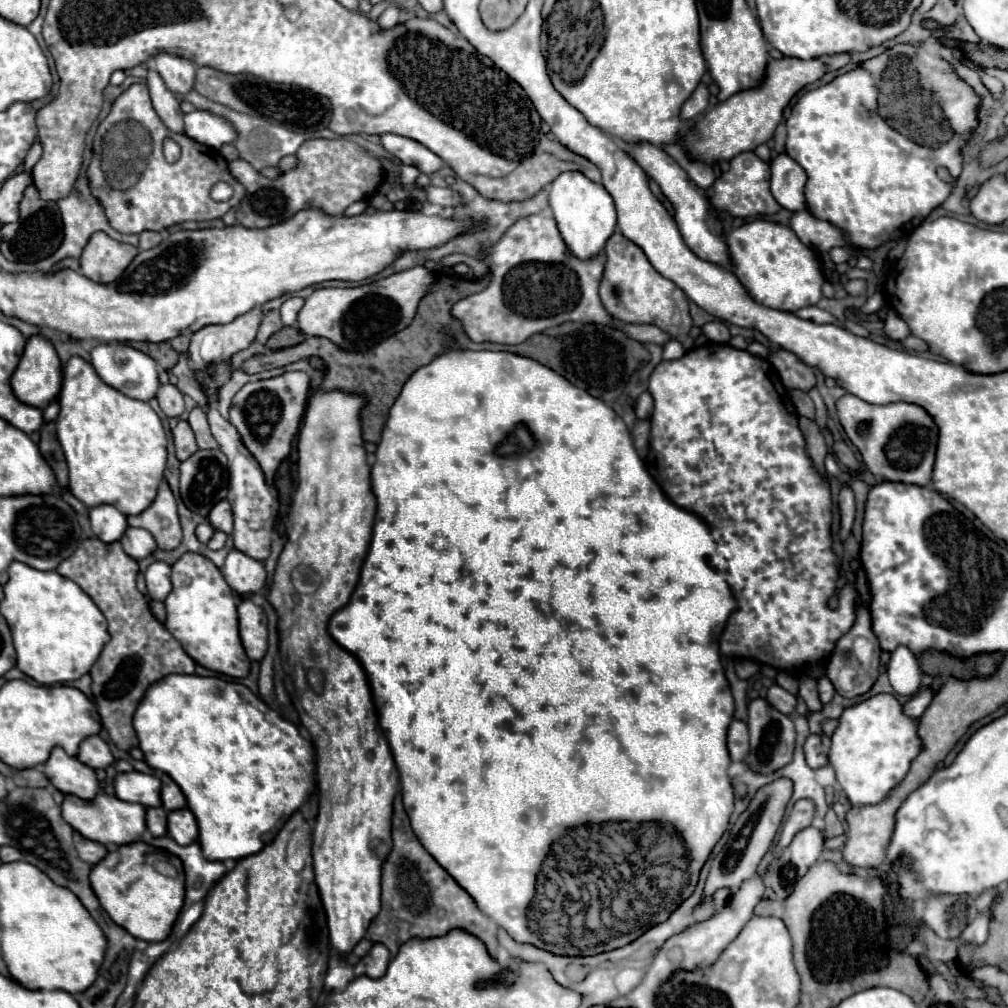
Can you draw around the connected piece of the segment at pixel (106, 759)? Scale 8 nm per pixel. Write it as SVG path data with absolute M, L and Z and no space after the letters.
M98 735L82 741L78 759L82 759L82 763L86 763L90 769L106 769L108 765L114 763L110 747Z

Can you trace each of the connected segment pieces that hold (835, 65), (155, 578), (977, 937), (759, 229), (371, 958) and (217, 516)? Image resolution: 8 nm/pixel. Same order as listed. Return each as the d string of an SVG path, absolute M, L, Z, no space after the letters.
M838 53L838 55L826 55L820 59L828 71L836 71L840 67L844 67L848 61L850 61L850 55L848 53Z
M154 561L148 571L146 571L146 585L148 585L148 595L154 601L164 601L168 593L172 591L170 583L170 565L162 561Z
M984 909L976 915L976 919L966 927L966 931L962 933L962 939L966 943L984 943L986 937L988 937L988 925L990 925L990 919L992 919L992 909Z
M754 219L732 229L726 235L726 245L734 275L760 305L778 311L796 311L800 307L816 305L822 299L824 269L820 255L806 247L788 225Z
M374 943L372 949L368 951L368 955L364 955L356 965L354 965L354 973L356 975L368 975L368 977L382 977L388 969L390 963L390 951L386 949L386 945L382 943Z
M222 499L220 503L214 505L208 519L216 531L232 533L232 509L230 509L230 503L226 499Z

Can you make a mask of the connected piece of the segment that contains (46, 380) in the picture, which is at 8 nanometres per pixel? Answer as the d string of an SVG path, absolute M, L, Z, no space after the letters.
M34 335L28 339L20 365L16 367L16 371L10 377L10 385L20 403L32 405L36 409L46 409L48 403L52 403L58 397L60 387L62 387L62 363L50 341L46 341L40 335Z

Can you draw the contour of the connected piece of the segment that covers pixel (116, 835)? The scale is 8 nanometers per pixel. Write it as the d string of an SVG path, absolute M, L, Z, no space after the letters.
M98 793L94 801L84 801L74 795L66 795L62 803L62 817L86 839L94 839L102 845L128 845L140 839L146 831L146 807L138 803L120 801L116 795Z

